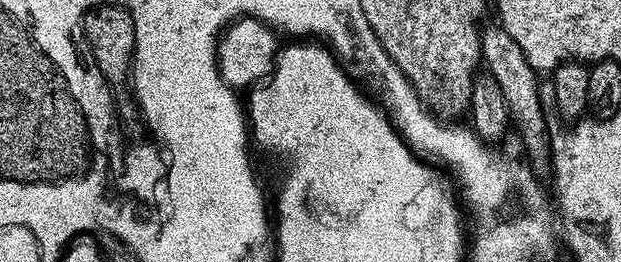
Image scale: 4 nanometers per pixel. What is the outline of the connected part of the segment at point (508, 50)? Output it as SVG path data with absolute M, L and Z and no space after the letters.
M499 25L486 26L482 30L481 57L487 73L495 77L495 81L499 81L499 89L503 89L512 126L515 131L517 127L517 135L525 146L524 154L530 155L528 158L534 168L540 169L544 163L546 166L551 155L551 131L545 128L545 107L541 104L541 89L537 85L538 72L533 70L527 57L523 57L523 49L519 49L519 45L515 45L513 38Z

